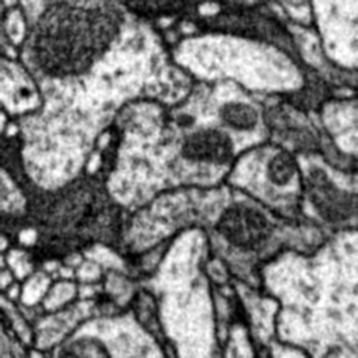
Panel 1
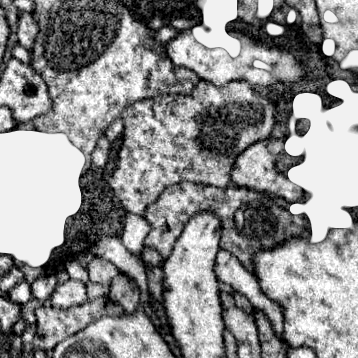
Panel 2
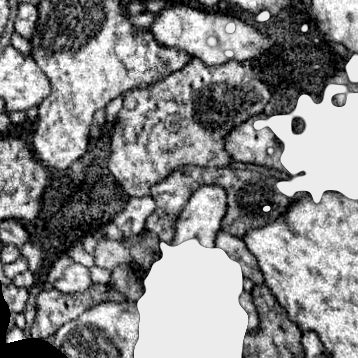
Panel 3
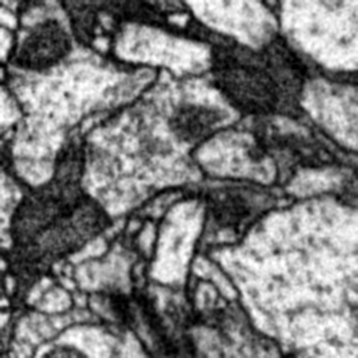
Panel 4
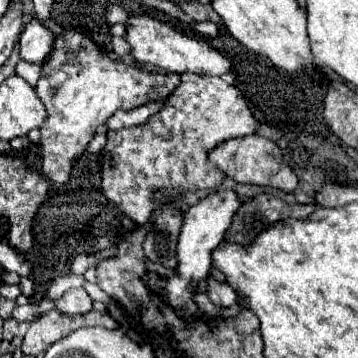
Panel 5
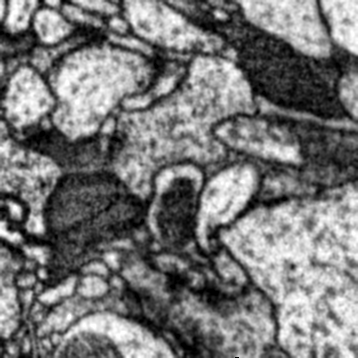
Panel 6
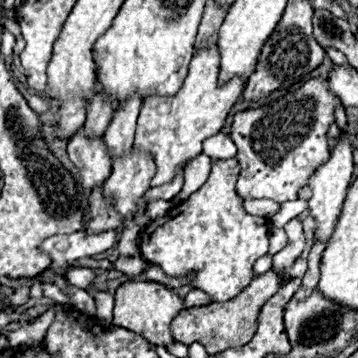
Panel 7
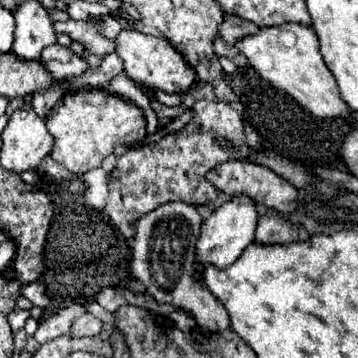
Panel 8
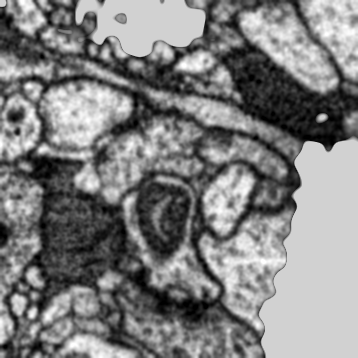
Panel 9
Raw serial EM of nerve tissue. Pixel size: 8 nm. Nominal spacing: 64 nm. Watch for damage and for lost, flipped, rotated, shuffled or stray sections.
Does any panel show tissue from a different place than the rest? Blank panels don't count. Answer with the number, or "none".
7

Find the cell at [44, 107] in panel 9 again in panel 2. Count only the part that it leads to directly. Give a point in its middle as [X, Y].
[97, 59]

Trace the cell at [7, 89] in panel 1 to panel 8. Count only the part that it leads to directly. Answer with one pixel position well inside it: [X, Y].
[27, 141]

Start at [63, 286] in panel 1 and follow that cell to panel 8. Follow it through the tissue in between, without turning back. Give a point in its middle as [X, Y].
[87, 325]

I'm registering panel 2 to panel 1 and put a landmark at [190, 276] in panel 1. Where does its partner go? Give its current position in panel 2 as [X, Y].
[197, 273]

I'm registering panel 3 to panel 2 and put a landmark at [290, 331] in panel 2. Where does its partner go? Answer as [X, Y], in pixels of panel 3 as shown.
[292, 308]

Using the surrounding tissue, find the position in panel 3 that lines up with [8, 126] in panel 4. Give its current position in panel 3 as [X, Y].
[36, 105]

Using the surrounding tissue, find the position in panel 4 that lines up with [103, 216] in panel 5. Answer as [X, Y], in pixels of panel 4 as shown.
[84, 215]

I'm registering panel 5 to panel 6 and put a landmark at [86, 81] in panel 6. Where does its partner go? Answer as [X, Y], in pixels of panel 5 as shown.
[76, 98]

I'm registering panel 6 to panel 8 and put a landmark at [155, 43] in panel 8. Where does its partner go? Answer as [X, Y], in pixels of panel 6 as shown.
[152, 1]

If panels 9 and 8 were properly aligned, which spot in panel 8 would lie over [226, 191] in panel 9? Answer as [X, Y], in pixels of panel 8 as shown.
[232, 217]

